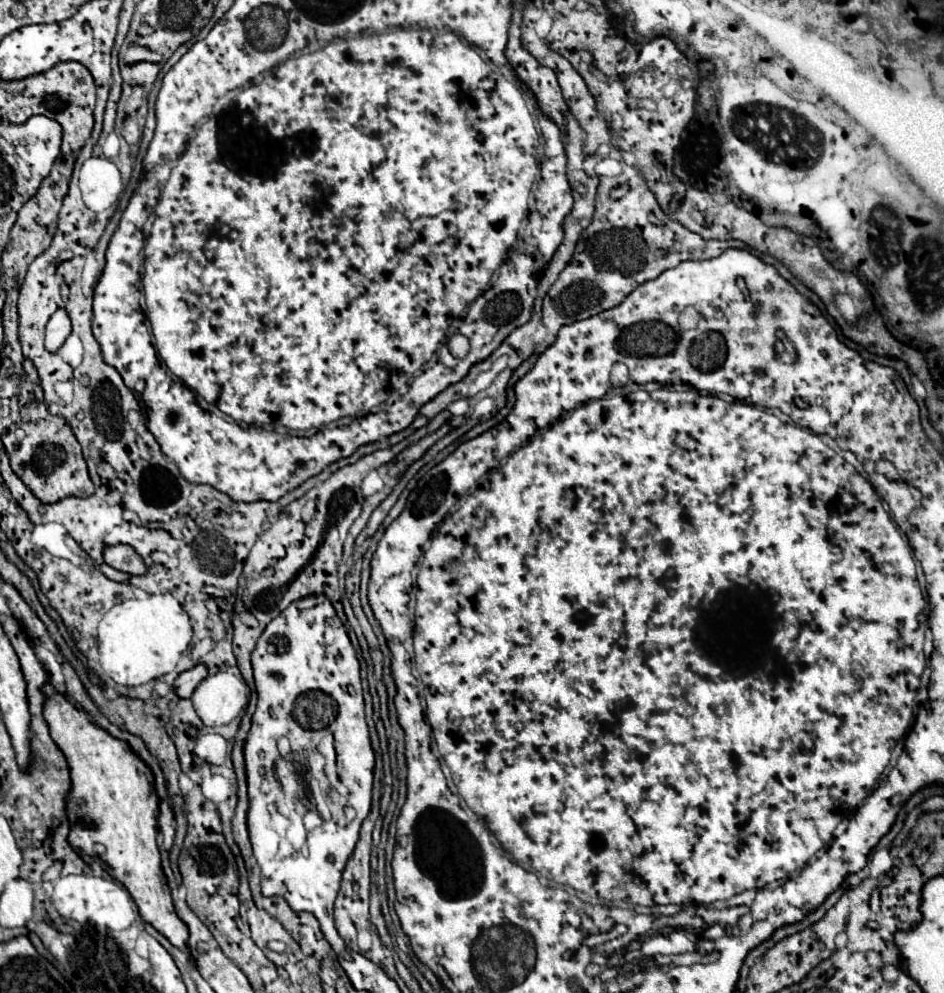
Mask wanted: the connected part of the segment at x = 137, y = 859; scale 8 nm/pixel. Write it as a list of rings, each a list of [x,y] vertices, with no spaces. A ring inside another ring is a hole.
[[[50,683],[44,685],[44,695],[48,695],[44,719],[48,721],[54,743],[62,749],[70,765],[72,791],[66,803],[70,845],[78,853],[92,855],[92,847],[102,843],[106,847],[106,853],[100,857],[104,869],[128,889],[138,905],[140,917],[158,933],[162,933],[174,947],[182,949],[194,965],[186,945],[188,927],[184,927],[174,911],[170,887],[160,865],[160,853],[156,845],[158,797],[152,787],[152,771],[148,771],[148,765],[140,763],[140,759],[132,755],[128,743],[120,743],[120,739],[112,739],[108,731],[96,727],[88,713],[78,711]]]

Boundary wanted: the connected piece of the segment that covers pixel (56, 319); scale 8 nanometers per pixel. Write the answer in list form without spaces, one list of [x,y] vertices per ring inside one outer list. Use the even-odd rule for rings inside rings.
[[[58,309],[46,325],[46,349],[50,353],[56,353],[68,335],[70,335],[70,319],[64,309]]]

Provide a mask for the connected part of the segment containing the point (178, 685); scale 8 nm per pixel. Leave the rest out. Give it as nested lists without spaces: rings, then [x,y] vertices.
[[[196,665],[184,673],[180,673],[174,681],[174,691],[178,693],[178,697],[190,697],[194,693],[194,689],[198,687],[198,683],[208,675],[208,669],[204,665]]]

